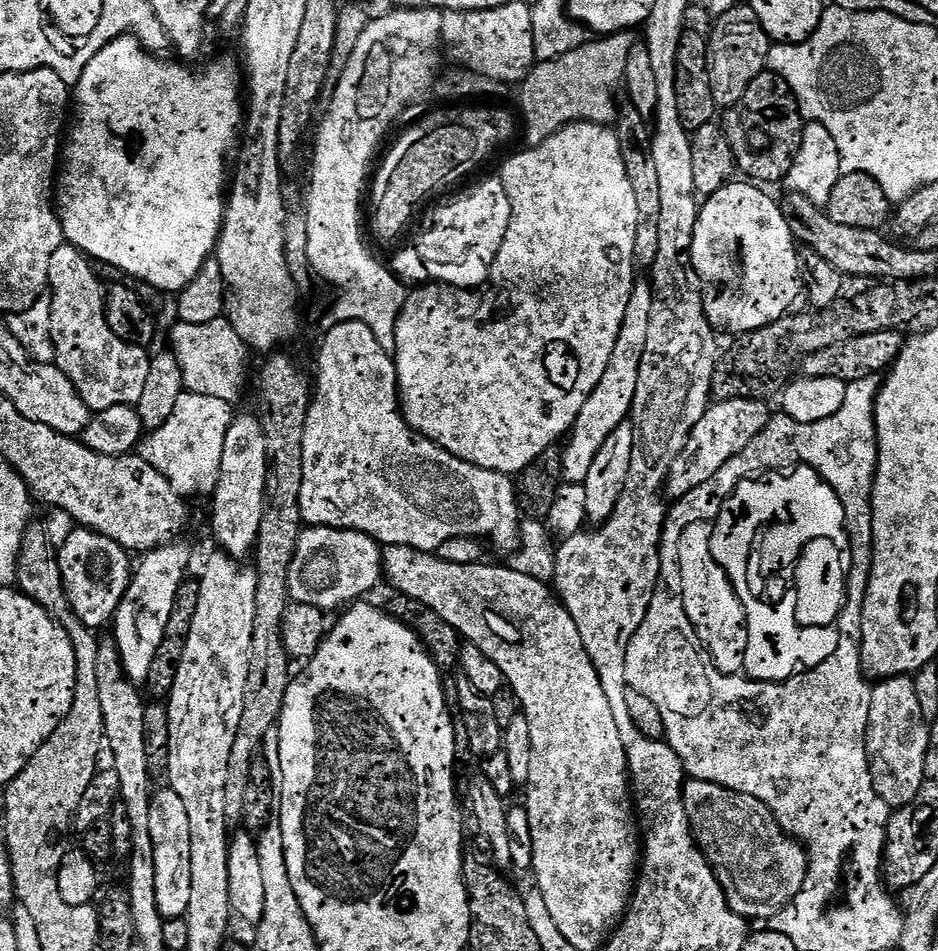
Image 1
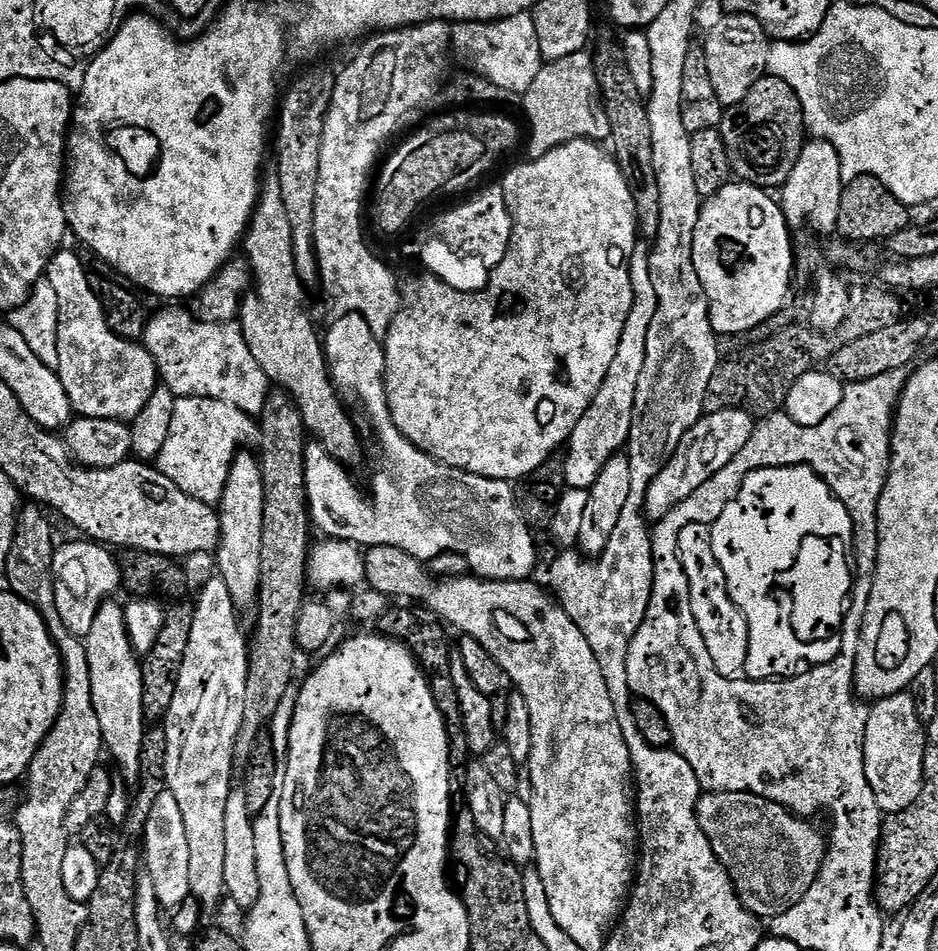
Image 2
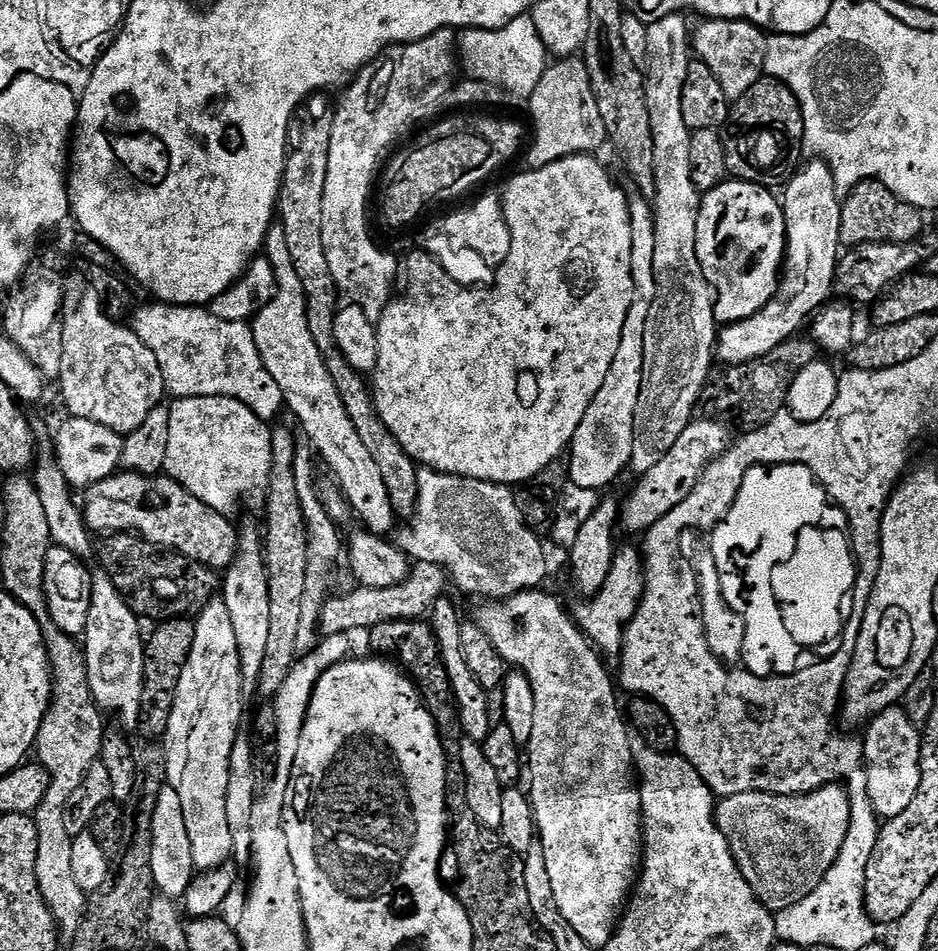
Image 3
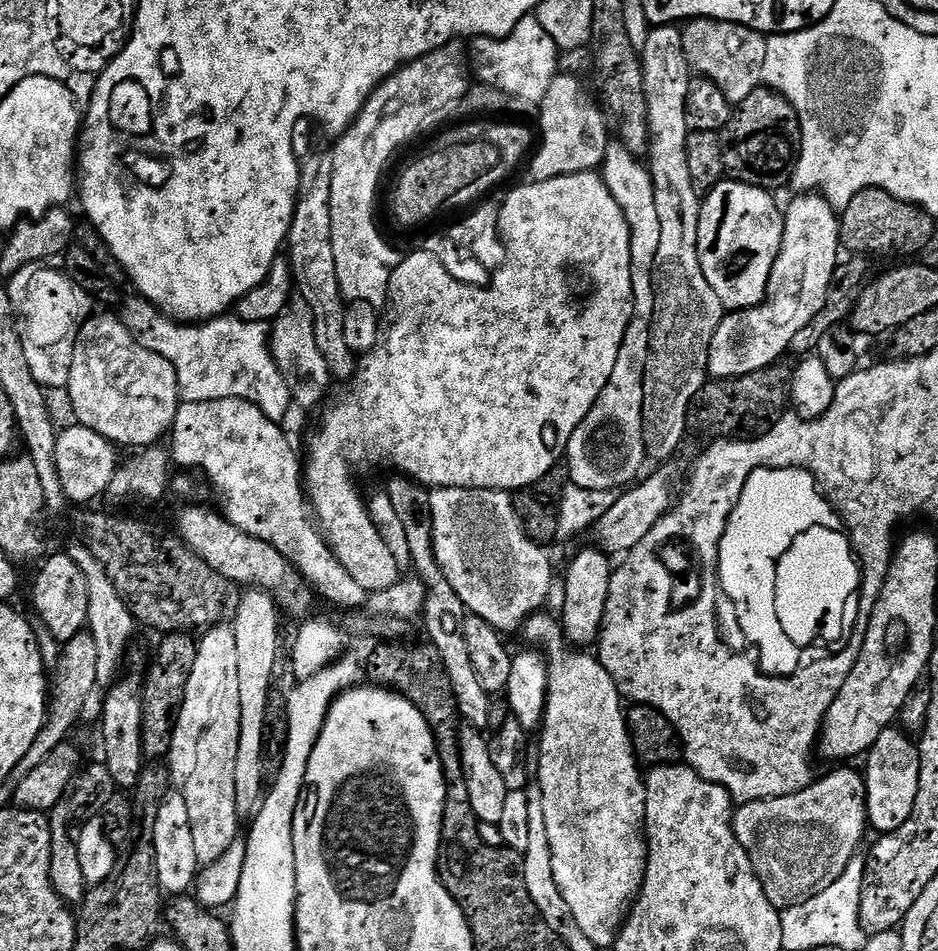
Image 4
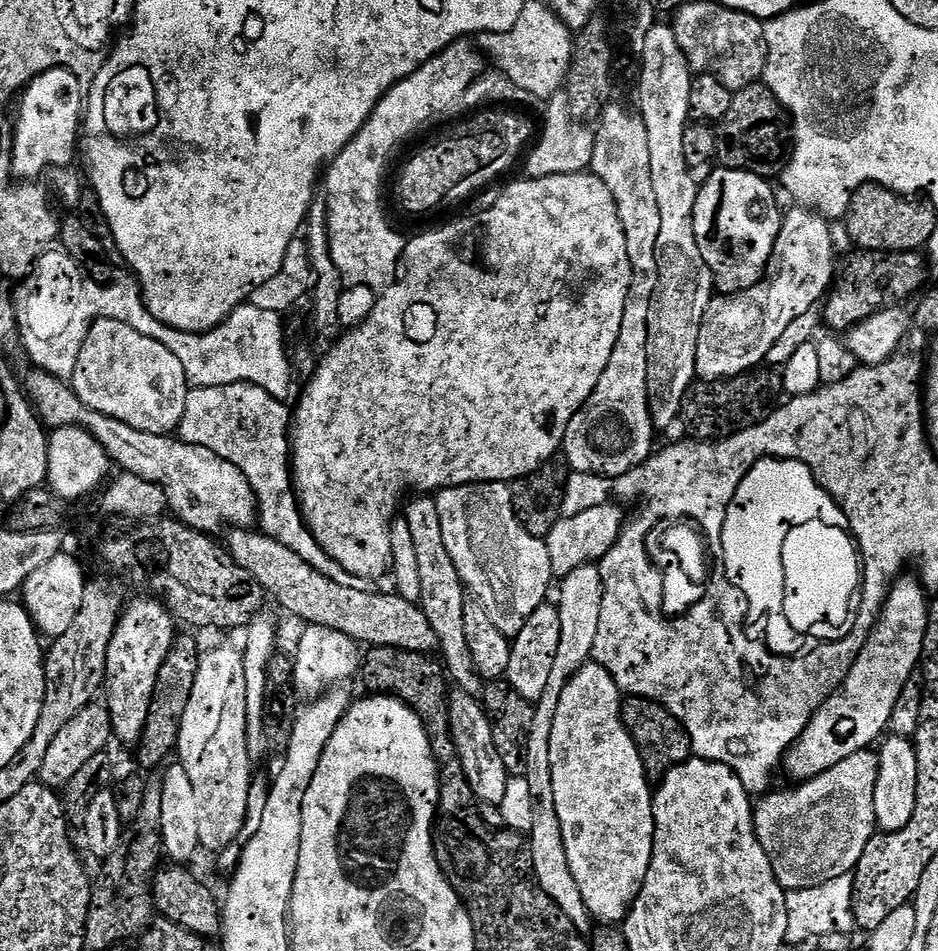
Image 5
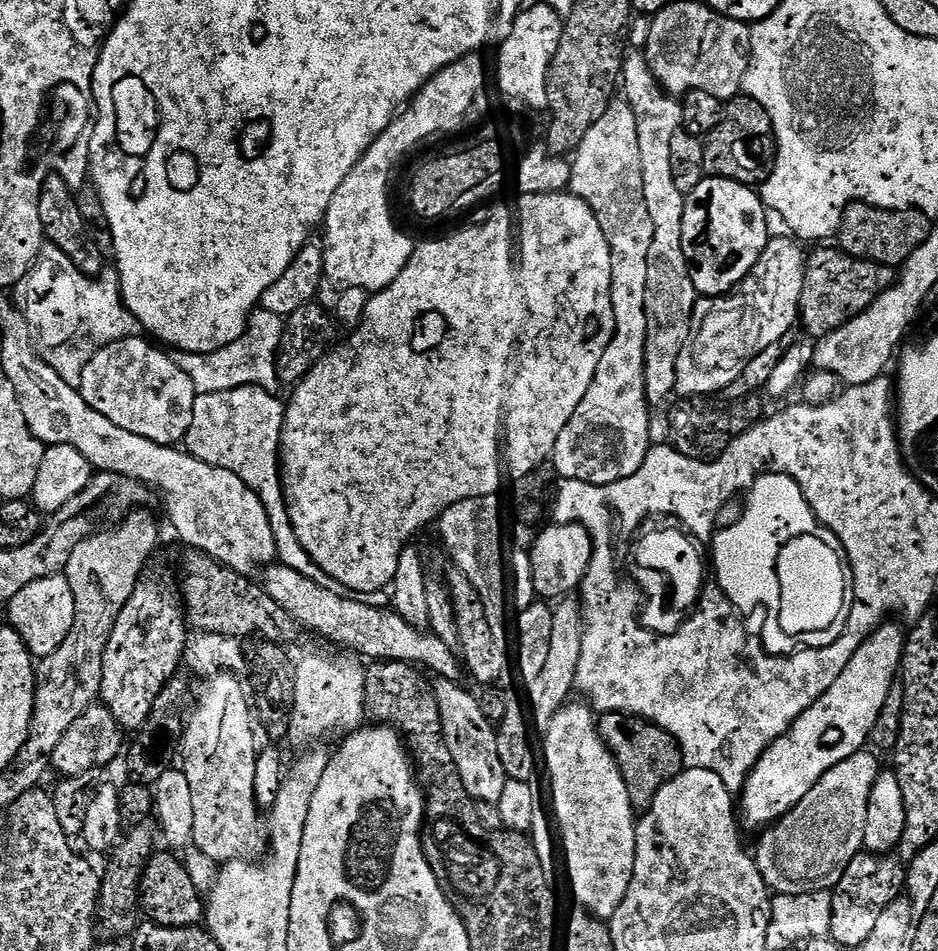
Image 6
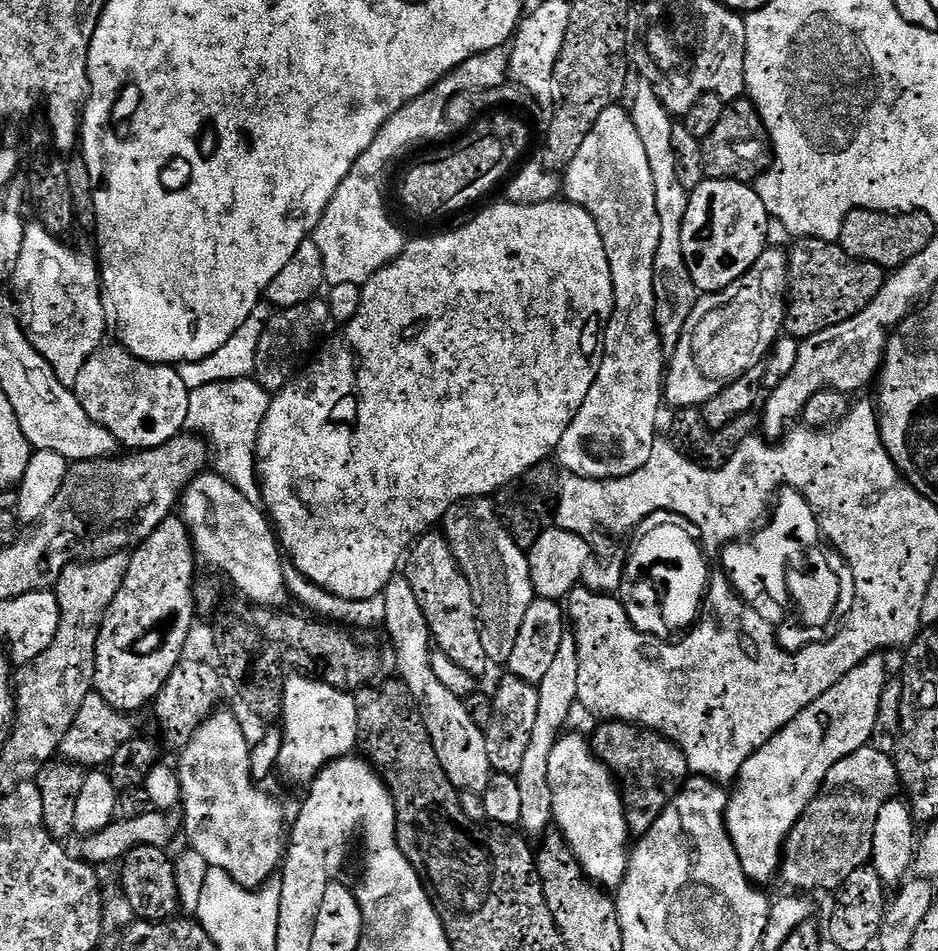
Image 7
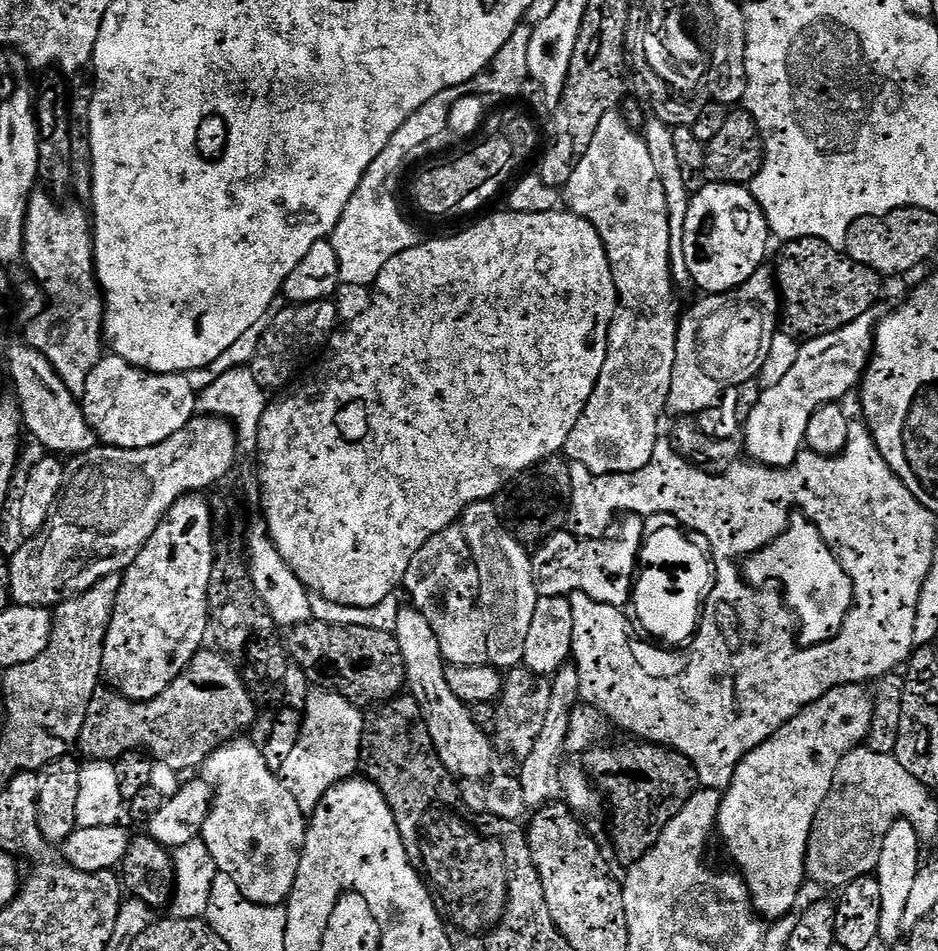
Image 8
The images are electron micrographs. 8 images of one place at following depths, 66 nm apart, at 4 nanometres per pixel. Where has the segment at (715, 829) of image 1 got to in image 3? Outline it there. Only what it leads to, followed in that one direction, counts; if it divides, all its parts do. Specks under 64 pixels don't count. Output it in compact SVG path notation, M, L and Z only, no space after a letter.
M827 784L817 792L789 799L787 803L783 796L771 796L765 792L747 792L723 797L717 803L716 825L722 830L742 874L754 877L751 881L752 889L762 902L762 906L766 906L769 912L777 914L796 903L801 903L826 878L846 842L846 834L850 830L851 810L848 789L840 784Z

